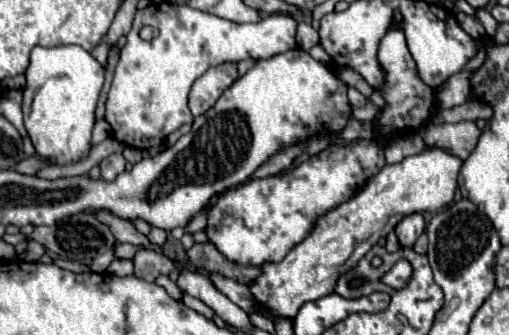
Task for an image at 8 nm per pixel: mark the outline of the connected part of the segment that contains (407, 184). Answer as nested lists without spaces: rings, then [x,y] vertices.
[[[442,148],[424,150],[392,166],[386,164],[352,200],[322,216],[312,236],[296,244],[282,262],[262,266],[262,274],[250,284],[254,300],[266,306],[272,318],[294,318],[302,304],[332,294],[336,280],[352,270],[404,216],[436,212],[450,204],[460,168],[462,160]]]

